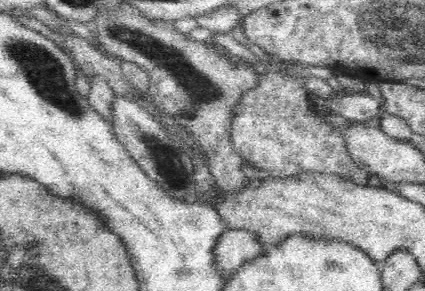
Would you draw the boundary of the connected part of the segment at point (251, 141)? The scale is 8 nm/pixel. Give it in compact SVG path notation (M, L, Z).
M260 69L261 75L257 84L249 90L243 91L239 102L233 109L232 139L231 144L235 152L241 155L243 160L251 161L257 168L266 170L278 177L290 177L300 175L304 171L312 173L330 173L340 176L343 180L364 186L368 183L368 171L356 165L348 148L345 137L341 135L341 128L334 127L332 123L318 117L318 111L310 108L308 104L308 89L304 85L304 79L296 76L283 75L280 72Z

